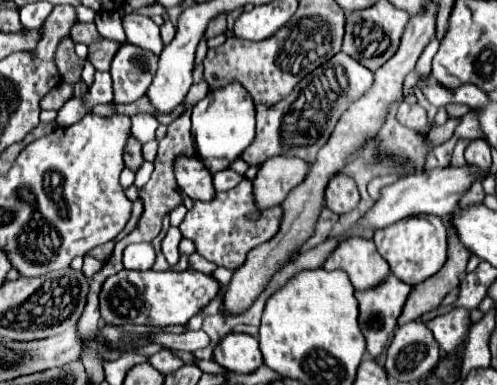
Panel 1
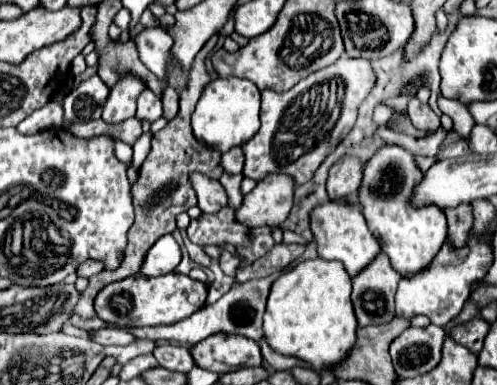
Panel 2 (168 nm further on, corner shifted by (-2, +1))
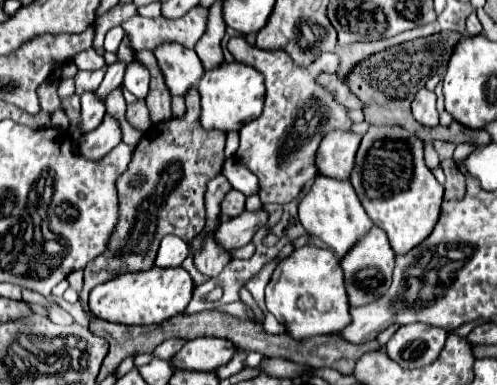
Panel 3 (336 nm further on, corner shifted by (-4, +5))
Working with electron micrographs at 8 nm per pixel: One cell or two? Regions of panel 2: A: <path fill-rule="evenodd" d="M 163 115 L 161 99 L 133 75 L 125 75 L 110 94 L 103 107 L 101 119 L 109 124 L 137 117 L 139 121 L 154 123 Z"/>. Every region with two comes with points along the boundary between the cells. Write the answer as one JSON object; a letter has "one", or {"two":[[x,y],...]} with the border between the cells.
{"A":{"two":[[146,87],[138,94],[135,100],[136,116]]}}

